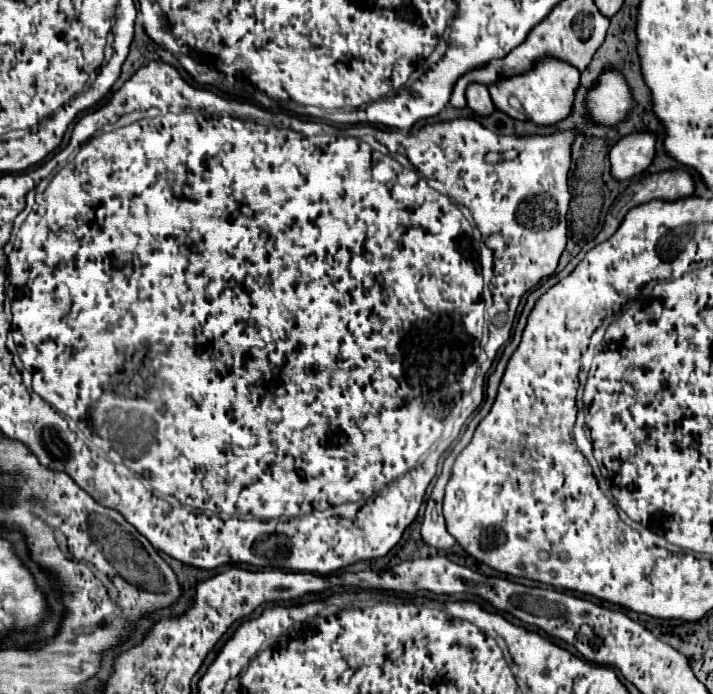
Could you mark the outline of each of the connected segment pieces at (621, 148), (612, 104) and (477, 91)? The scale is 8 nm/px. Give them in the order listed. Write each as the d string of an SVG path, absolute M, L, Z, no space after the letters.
M635 132L623 136L609 152L613 180L629 180L647 170L655 156L655 134Z
M615 70L601 74L597 86L587 96L587 106L591 110L591 120L597 124L613 126L621 122L633 106L631 90L623 76Z
M471 84L471 88L467 90L467 106L479 116L489 116L495 110L489 90L483 84Z

